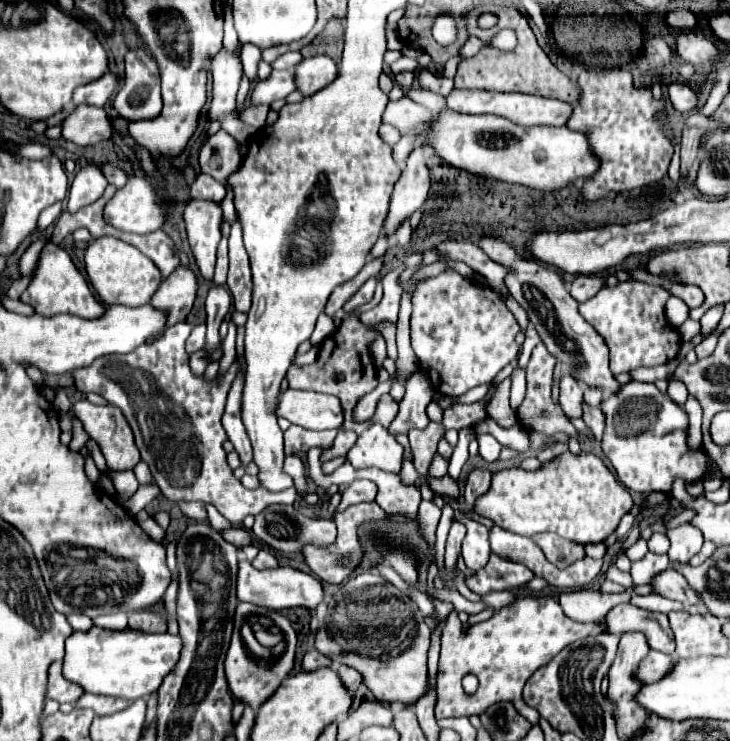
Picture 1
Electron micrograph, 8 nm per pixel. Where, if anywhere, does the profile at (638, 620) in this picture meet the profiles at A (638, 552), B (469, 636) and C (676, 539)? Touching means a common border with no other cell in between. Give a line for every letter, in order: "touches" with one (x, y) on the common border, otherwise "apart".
A: apart
B: touches (605, 625)
C: apart

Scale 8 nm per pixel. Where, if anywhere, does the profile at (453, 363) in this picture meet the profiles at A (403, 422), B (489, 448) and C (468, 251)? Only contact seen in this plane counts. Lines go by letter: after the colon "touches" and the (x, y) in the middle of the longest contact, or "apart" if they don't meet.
A: touches (428, 377)
B: apart
C: touches (497, 291)

